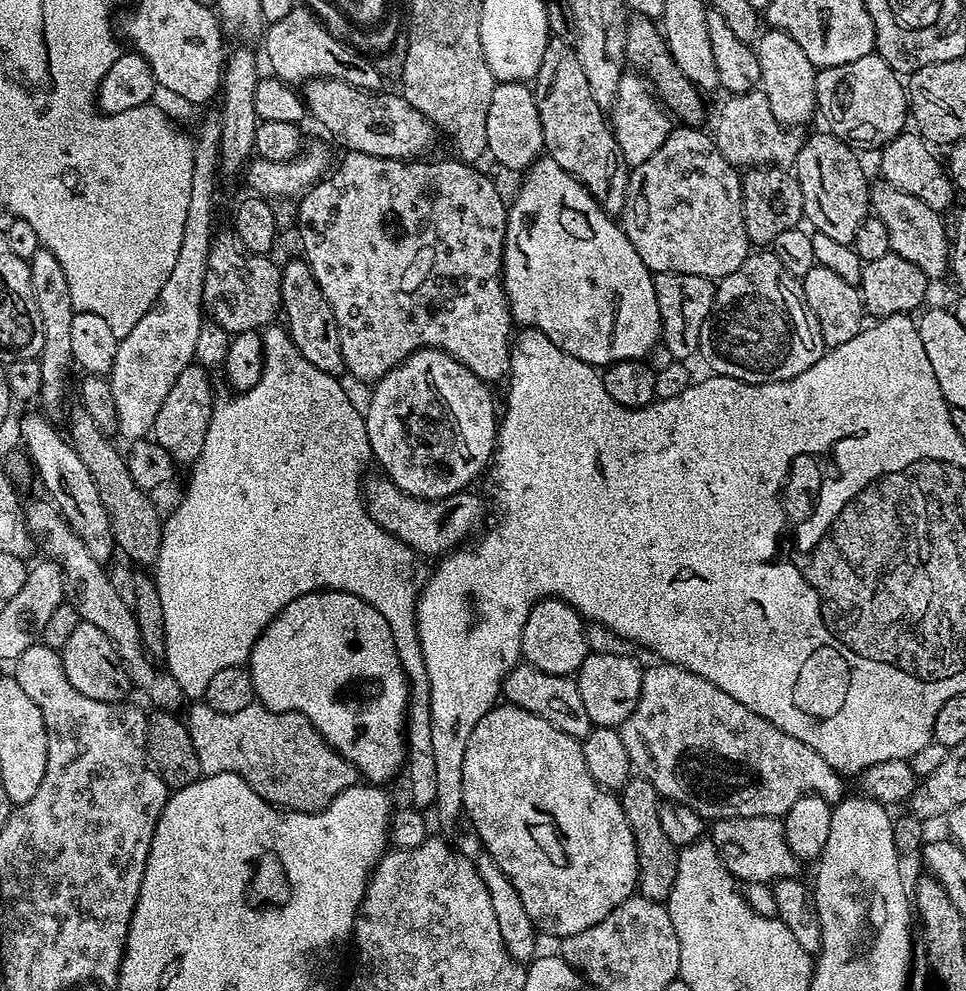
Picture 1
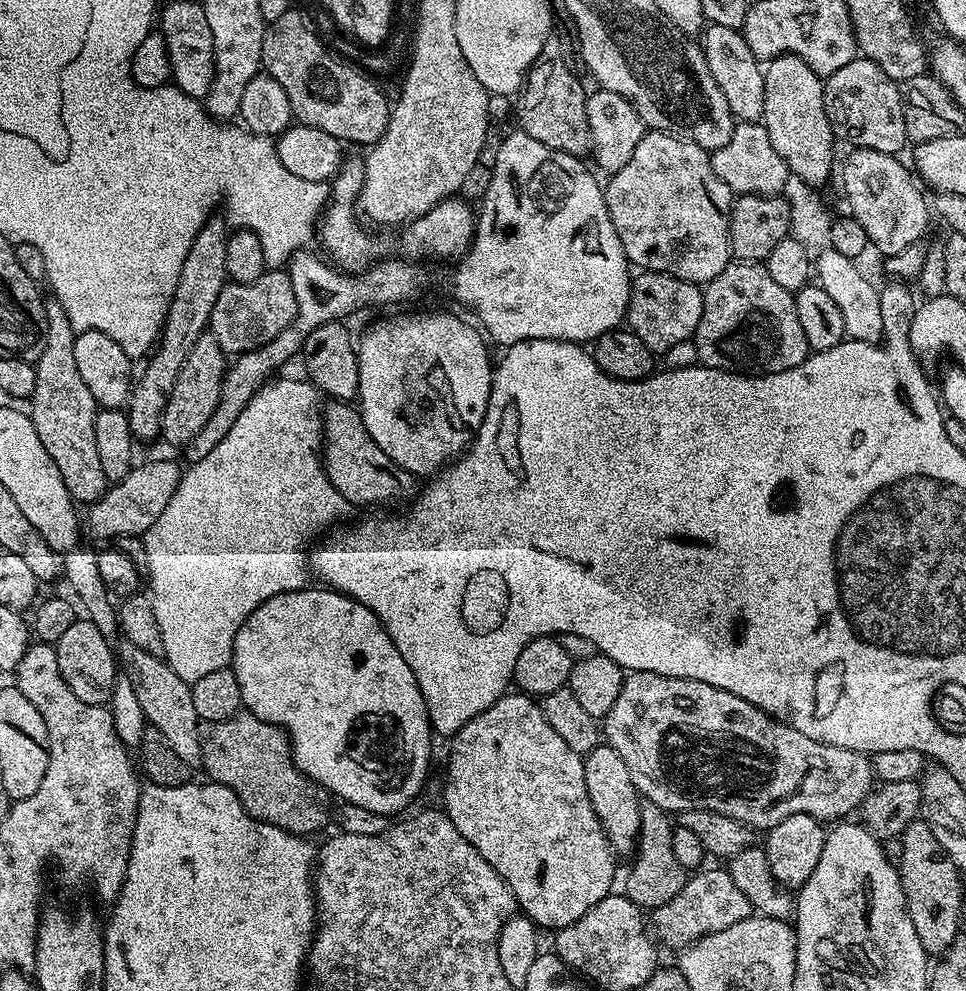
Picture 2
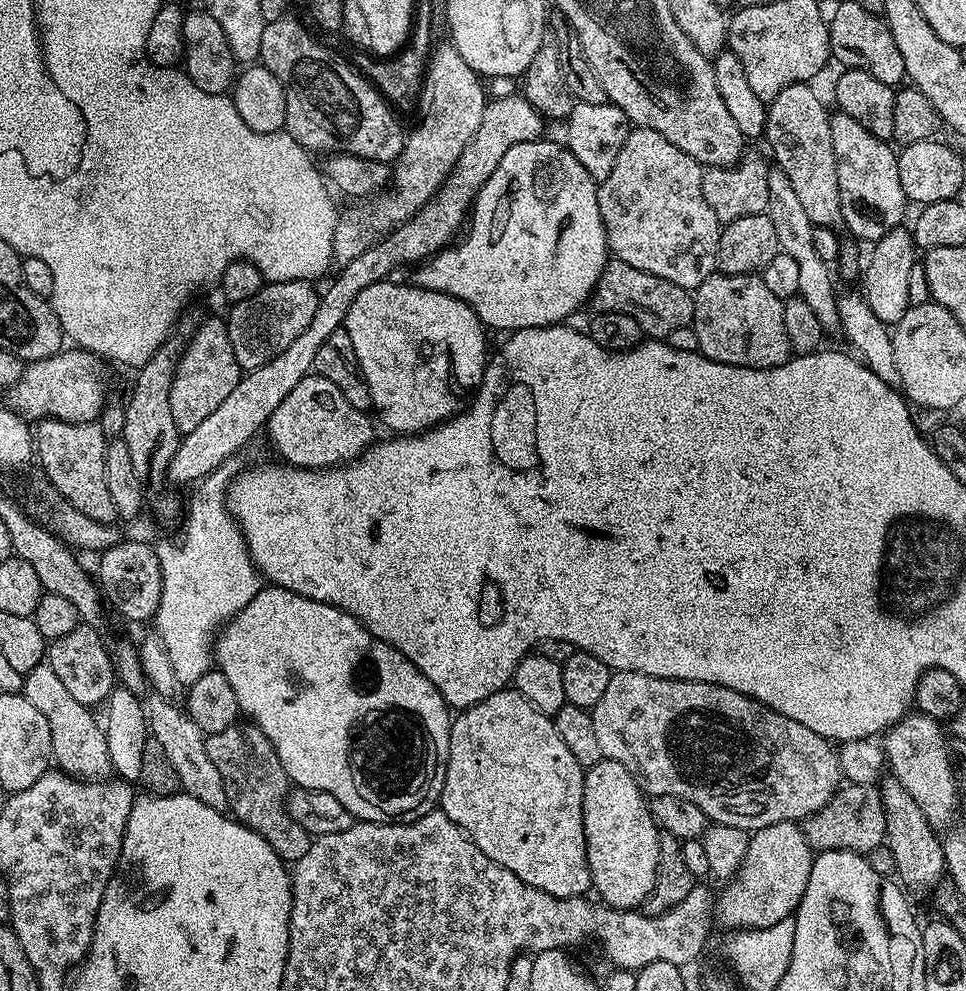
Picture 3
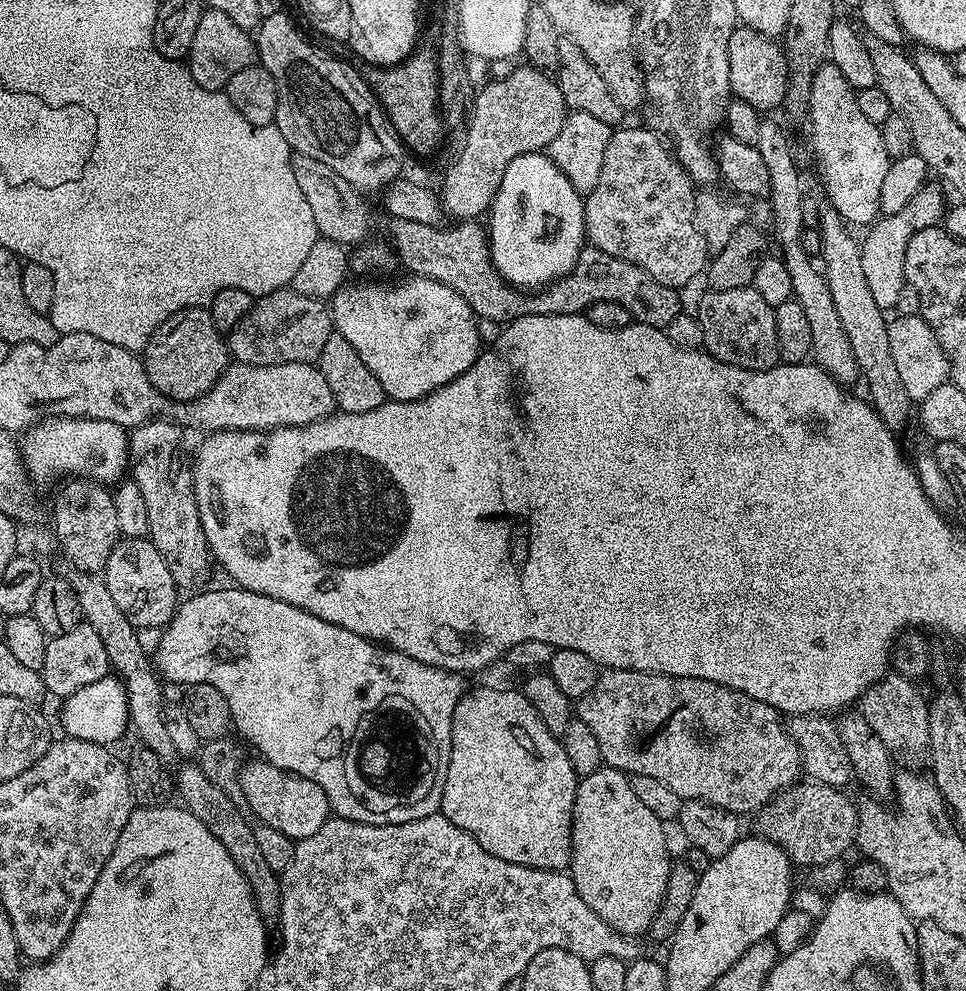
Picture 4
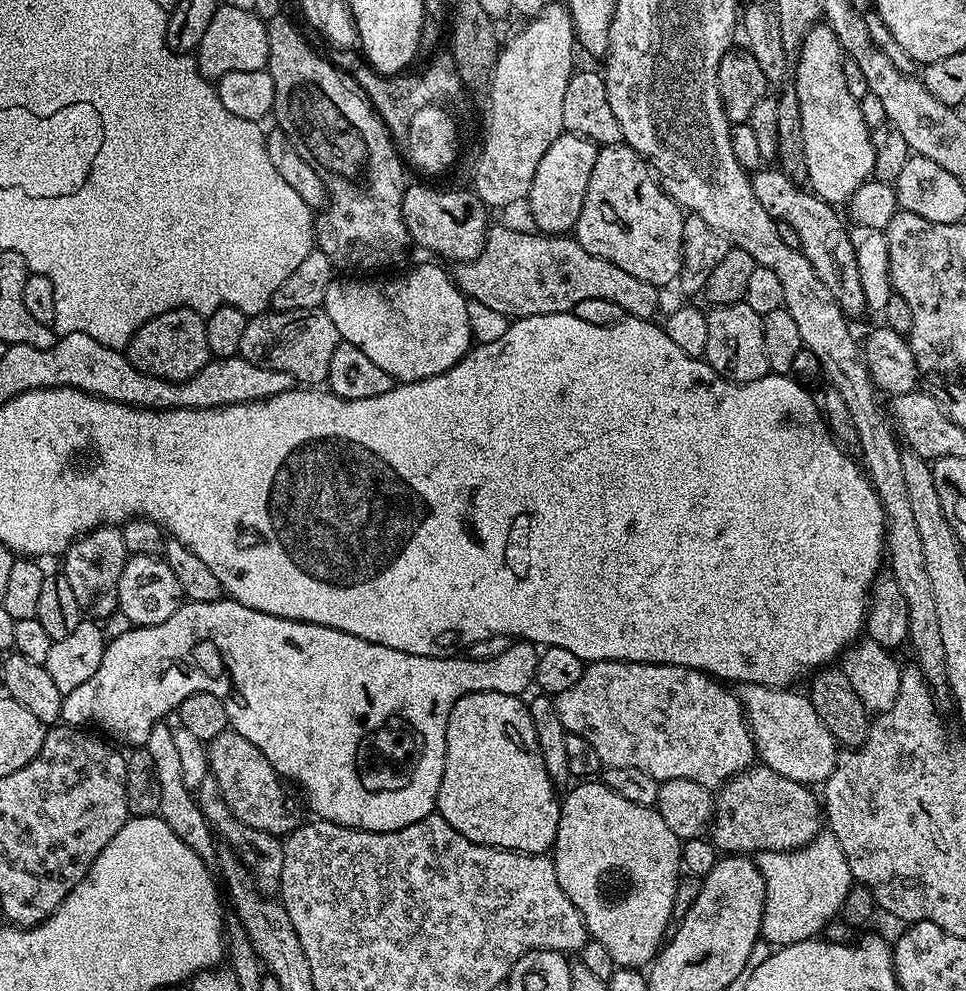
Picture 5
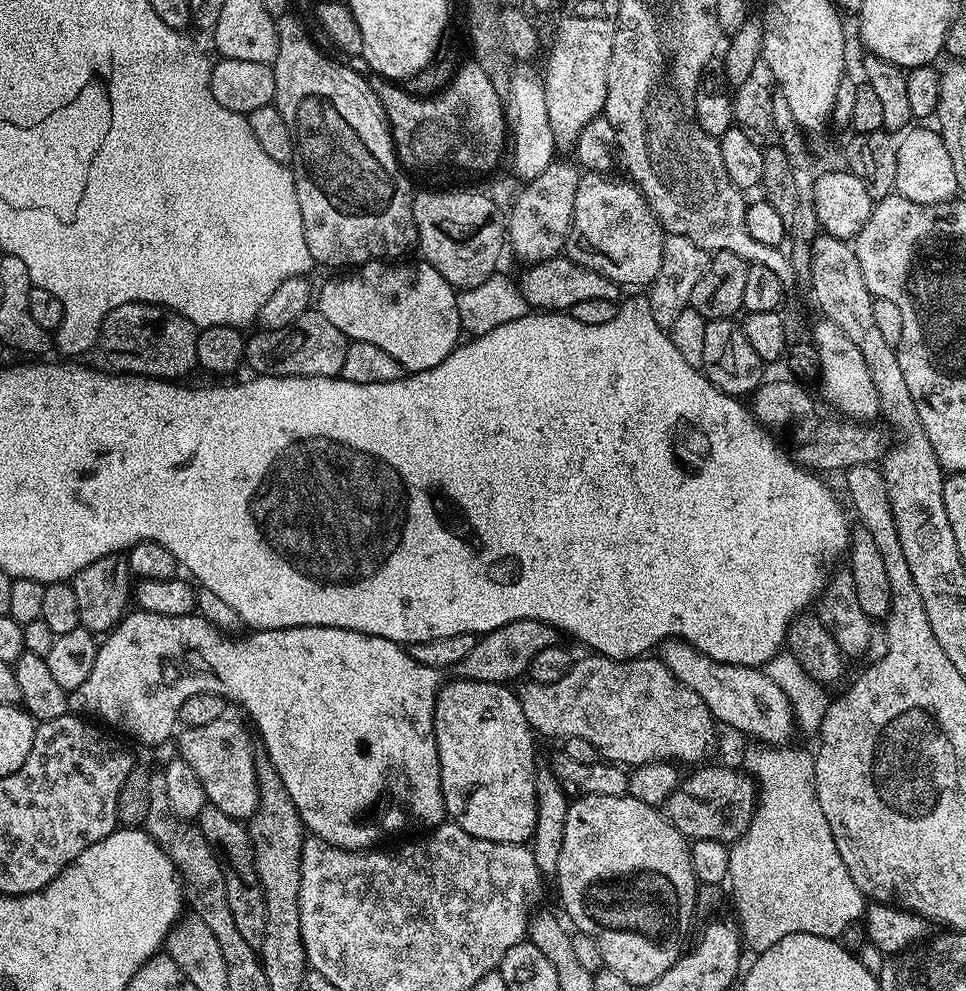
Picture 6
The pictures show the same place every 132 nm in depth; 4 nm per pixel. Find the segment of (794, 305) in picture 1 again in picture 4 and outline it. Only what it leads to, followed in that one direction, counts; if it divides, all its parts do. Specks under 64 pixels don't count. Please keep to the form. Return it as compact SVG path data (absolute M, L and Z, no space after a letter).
M752 287L738 290L714 288L705 293L700 300L700 312L698 311L704 339L703 351L709 352L716 360L746 370L765 372L766 369L775 368L781 363L778 326L774 326L776 309L763 300L758 290Z

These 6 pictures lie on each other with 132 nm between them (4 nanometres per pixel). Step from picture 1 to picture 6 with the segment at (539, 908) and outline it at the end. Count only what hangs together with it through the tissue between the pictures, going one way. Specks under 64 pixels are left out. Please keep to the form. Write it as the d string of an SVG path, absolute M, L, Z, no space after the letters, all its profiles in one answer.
M452 678L452 681L441 687L440 693L436 695L434 706L434 734L438 746L438 758L440 759L440 781L442 782L442 798L444 799L444 810L447 819L457 824L466 834L474 834L474 838L486 838L490 842L510 842L511 844L528 844L534 834L536 825L536 744L531 726L526 722L526 714L522 714L519 695L511 687L502 684L491 684L481 680L461 680Z

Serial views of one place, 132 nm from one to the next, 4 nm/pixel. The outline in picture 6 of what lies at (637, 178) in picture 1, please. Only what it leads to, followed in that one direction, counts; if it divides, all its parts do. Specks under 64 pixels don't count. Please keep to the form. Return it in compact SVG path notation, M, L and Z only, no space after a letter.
M589 171L581 175L578 194L574 194L574 218L568 231L566 255L569 260L610 278L615 284L648 286L655 280L658 270L662 270L662 250L666 233L635 183L628 178L615 180L614 177L612 174Z

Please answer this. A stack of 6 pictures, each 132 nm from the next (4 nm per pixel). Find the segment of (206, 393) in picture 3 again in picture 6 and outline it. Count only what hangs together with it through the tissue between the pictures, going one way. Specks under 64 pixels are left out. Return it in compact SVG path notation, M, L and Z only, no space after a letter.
M123 304L118 306L104 320L100 328L99 347L104 347L108 360L113 364L115 371L120 374L135 374L149 378L184 378L191 368L197 367L196 338L198 329L196 325L178 312L161 308L154 304Z

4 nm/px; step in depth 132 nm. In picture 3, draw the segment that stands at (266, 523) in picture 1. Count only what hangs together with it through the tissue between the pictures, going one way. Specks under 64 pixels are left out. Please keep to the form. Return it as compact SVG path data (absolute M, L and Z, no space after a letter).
M224 466L214 469L191 489L192 497L186 500L186 511L182 516L184 533L180 541L175 544L172 540L164 540L155 545L162 570L162 598L154 617L154 632L166 646L178 682L185 686L198 682L202 674L210 671L214 664L214 637L260 593L262 587L262 577L252 565L244 536L237 528L236 520L228 513L226 493L230 475L227 470Z

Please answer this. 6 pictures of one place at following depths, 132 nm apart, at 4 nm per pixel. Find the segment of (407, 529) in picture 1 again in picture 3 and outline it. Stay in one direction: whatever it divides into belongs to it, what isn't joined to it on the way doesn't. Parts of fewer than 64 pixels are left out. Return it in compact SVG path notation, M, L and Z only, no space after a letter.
M310 374L302 378L292 389L290 394L279 402L278 408L266 423L266 433L272 439L272 444L276 447L276 452L281 461L287 462L297 468L334 468L343 466L350 460L356 459L372 447L374 437L372 437L372 424L368 421L368 412L360 412L338 391L338 386L334 382L326 382L326 378Z

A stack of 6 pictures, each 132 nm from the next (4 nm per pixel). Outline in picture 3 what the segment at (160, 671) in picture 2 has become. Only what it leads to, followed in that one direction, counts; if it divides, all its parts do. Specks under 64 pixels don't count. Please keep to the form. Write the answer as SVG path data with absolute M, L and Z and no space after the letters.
M155 694L149 697L149 700L143 701L147 731L151 739L157 740L164 753L170 757L170 763L178 773L183 795L198 798L198 802L206 802L206 806L211 808L227 809L228 799L226 786L222 786L222 774L218 774L214 762L210 762L210 754L206 754L206 733L198 730L198 726L179 703L163 700Z

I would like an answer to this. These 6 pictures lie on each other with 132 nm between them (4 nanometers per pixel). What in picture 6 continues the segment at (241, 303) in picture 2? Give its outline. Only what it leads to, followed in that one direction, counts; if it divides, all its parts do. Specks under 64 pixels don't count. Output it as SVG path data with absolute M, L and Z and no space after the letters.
M318 310L303 312L298 319L284 329L272 331L256 330L253 336L247 337L244 346L244 360L253 368L256 376L334 376L339 377L342 361L346 359L346 350L350 341L347 336L334 326Z

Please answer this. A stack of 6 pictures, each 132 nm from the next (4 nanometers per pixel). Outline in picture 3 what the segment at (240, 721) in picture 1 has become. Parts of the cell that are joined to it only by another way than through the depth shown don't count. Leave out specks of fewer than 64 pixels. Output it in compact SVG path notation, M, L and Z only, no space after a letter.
M237 722L207 737L206 754L210 754L210 762L214 762L218 774L222 774L231 815L250 830L262 834L262 838L274 848L274 854L286 862L302 858L302 854L310 850L314 837L290 818L286 803L290 781L282 762L278 762L274 746L270 746L270 738L251 722Z

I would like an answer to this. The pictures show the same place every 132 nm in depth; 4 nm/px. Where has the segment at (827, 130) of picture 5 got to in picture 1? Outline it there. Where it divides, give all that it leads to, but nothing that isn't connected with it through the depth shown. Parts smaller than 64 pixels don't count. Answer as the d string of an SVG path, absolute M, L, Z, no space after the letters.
M883 182L877 183L870 192L870 208L874 216L881 220L882 225L886 226L886 234L889 235L889 246L891 251L897 256L906 258L906 262L914 262L922 274L928 276L929 281L936 282L939 276L947 277L950 272L950 232L944 229L945 217L941 213L930 210L926 202L914 198L914 194L899 192L894 186Z

